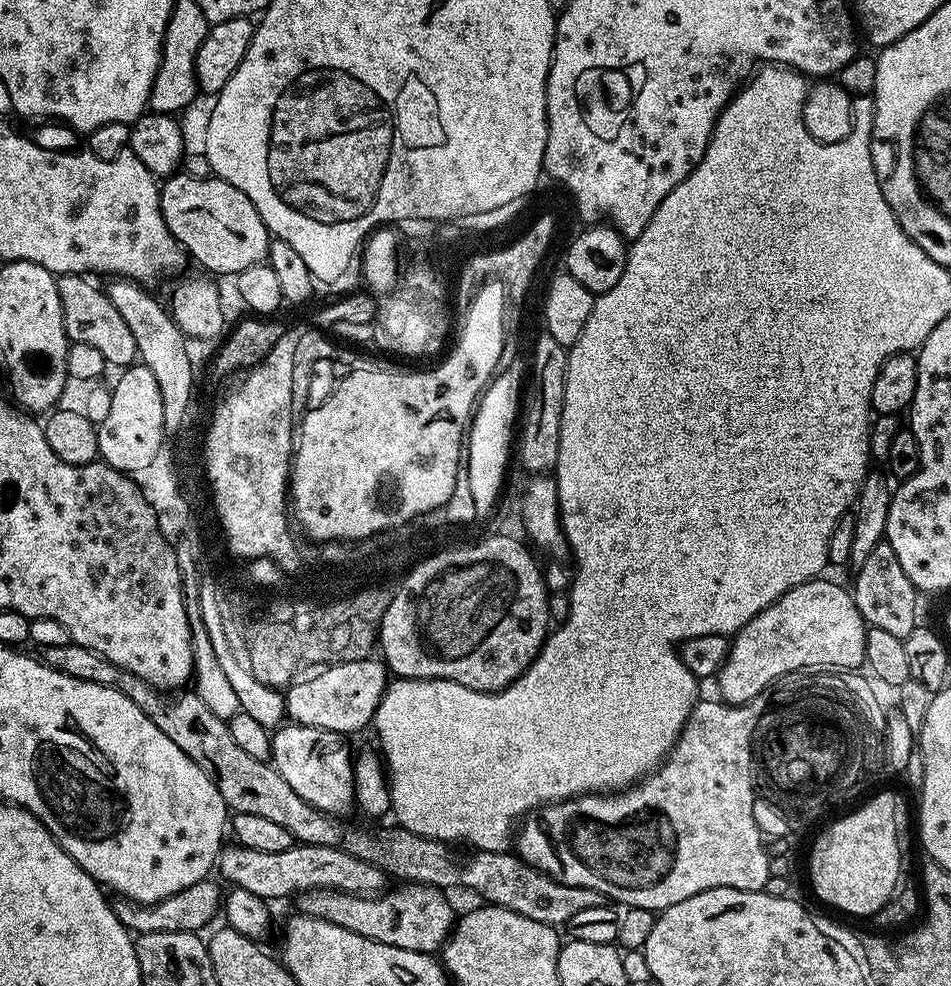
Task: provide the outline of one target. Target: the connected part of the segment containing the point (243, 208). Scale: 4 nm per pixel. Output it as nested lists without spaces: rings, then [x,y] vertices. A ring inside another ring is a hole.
[[[173,174],[160,184],[160,209],[162,210],[162,218],[166,222],[166,226],[170,230],[170,234],[180,244],[181,248],[184,249],[185,253],[189,257],[192,256],[201,264],[201,269],[207,270],[209,273],[217,274],[221,272],[222,275],[231,277],[237,272],[246,270],[246,266],[254,266],[255,264],[263,264],[268,258],[268,246],[270,243],[270,233],[262,222],[262,218],[258,214],[258,210],[254,206],[254,202],[250,202],[250,198],[246,198],[246,194],[242,194],[242,190],[238,190],[234,186],[230,186],[222,179],[211,178],[212,180],[199,180],[196,176],[180,176],[181,174]]]

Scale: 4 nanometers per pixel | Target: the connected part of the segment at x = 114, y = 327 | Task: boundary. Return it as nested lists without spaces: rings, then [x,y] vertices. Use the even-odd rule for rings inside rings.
[[[64,274],[56,282],[64,307],[64,328],[68,331],[69,341],[98,346],[98,350],[102,350],[102,358],[106,358],[109,365],[131,365],[137,359],[137,354],[130,326],[126,326],[122,314],[114,310],[114,302],[110,302],[107,291],[103,287],[95,288],[88,280],[91,279],[80,274]]]

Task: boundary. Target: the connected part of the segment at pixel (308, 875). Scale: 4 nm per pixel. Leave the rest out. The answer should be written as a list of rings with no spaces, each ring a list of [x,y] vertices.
[[[235,842],[225,843],[218,857],[218,872],[229,880],[229,885],[250,890],[250,894],[265,902],[317,890],[348,892],[352,896],[371,896],[385,891],[386,888],[385,874],[378,866],[362,858],[354,858],[341,848],[299,842],[293,843],[292,847],[286,850],[278,850],[278,854],[269,854],[267,850],[250,850]]]

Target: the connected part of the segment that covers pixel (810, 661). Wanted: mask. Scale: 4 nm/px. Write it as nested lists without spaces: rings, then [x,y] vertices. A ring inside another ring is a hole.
[[[821,578],[794,586],[766,610],[762,610],[746,626],[731,637],[728,656],[720,667],[718,681],[725,704],[749,704],[753,698],[771,689],[781,678],[805,670],[856,670],[865,663],[864,650],[868,628],[858,610],[856,600],[845,585]]]

